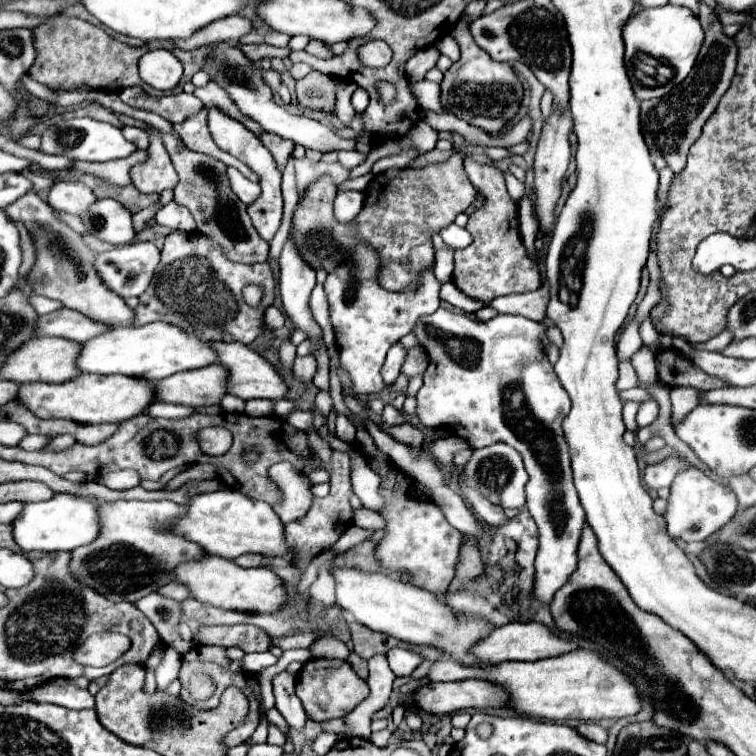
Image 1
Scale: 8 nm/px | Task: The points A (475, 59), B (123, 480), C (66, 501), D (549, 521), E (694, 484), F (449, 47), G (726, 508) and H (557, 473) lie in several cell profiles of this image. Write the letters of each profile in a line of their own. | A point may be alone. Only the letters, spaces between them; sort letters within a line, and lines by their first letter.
A
B
C
D H
E G
F

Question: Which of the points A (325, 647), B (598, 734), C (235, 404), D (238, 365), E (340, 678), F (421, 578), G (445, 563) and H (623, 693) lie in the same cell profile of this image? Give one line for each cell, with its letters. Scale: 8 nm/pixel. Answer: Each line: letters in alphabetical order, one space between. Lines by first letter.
A
B
C
D
E
F G
H

